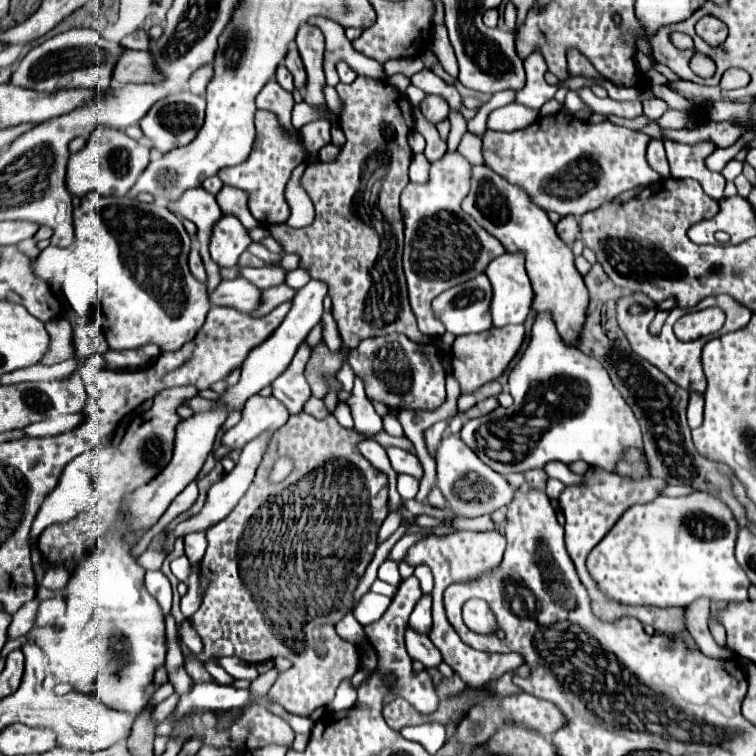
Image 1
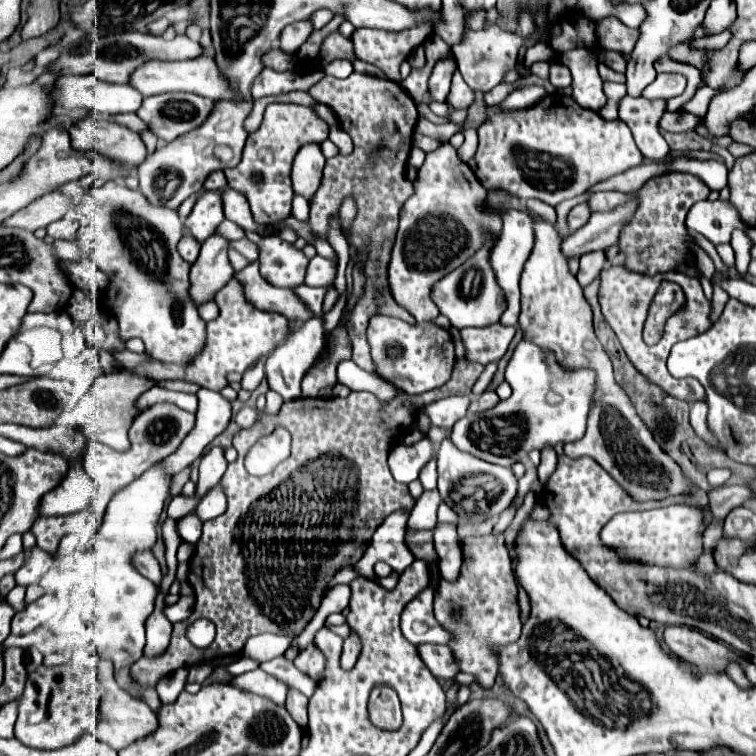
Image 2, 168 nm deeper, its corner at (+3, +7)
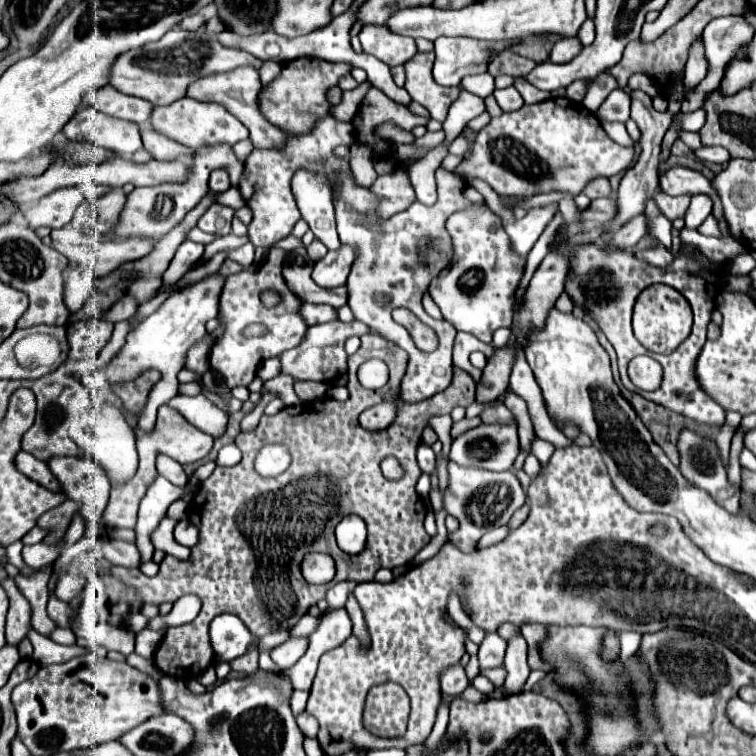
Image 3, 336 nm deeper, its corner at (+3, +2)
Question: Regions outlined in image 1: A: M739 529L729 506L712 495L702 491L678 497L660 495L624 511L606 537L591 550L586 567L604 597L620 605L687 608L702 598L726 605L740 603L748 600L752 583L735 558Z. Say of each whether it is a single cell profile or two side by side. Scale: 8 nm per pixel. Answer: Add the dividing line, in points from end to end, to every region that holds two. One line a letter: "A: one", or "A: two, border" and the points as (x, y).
A: one

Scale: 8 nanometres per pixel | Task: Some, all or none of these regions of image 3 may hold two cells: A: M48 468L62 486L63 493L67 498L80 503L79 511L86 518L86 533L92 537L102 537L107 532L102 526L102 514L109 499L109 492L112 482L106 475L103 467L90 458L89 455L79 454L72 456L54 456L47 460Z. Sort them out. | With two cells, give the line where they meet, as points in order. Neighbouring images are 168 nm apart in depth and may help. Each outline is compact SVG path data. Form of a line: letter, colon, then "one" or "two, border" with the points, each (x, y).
A: one

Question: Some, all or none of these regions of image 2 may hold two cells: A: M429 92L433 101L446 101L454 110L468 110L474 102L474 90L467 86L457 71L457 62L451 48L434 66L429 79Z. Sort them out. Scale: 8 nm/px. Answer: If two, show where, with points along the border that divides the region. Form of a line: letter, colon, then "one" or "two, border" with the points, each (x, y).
A: two, border (456, 71), (452, 75), (446, 100)

